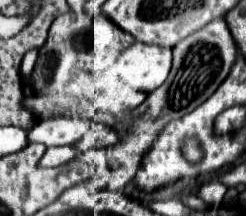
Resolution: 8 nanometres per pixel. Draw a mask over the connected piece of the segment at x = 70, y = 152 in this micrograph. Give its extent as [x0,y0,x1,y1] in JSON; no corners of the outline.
[38,147,76,167]

